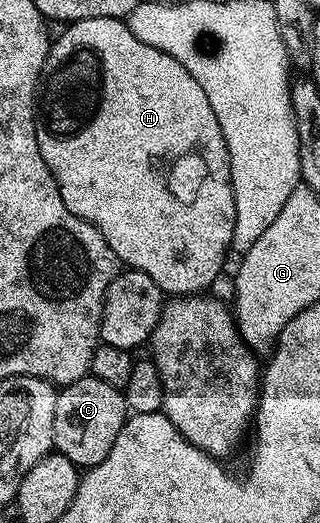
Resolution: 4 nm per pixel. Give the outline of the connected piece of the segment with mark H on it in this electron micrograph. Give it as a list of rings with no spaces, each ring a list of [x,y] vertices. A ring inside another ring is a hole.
[[[85,18],[84,20],[72,20],[66,25],[67,28],[59,37],[51,40],[51,49],[61,54],[71,52],[71,48],[80,48],[83,44],[91,44],[91,48],[99,51],[99,56],[103,56],[103,64],[107,64],[107,100],[103,100],[103,112],[99,112],[99,120],[79,136],[79,140],[47,140],[47,136],[42,136],[39,140],[41,158],[50,166],[53,178],[61,190],[61,202],[69,206],[77,218],[92,224],[97,231],[107,239],[107,244],[113,250],[120,265],[128,269],[144,272],[153,278],[153,282],[158,286],[160,292],[168,297],[193,296],[203,294],[207,288],[219,276],[219,271],[223,268],[223,259],[227,252],[232,251],[231,239],[233,238],[233,226],[235,225],[235,199],[233,198],[233,186],[231,185],[231,159],[225,138],[221,134],[221,126],[217,122],[217,114],[213,114],[213,106],[209,106],[209,98],[205,98],[205,90],[197,86],[197,78],[177,62],[169,54],[157,50],[153,46],[145,46],[133,30],[129,30],[126,19],[117,18]]]

